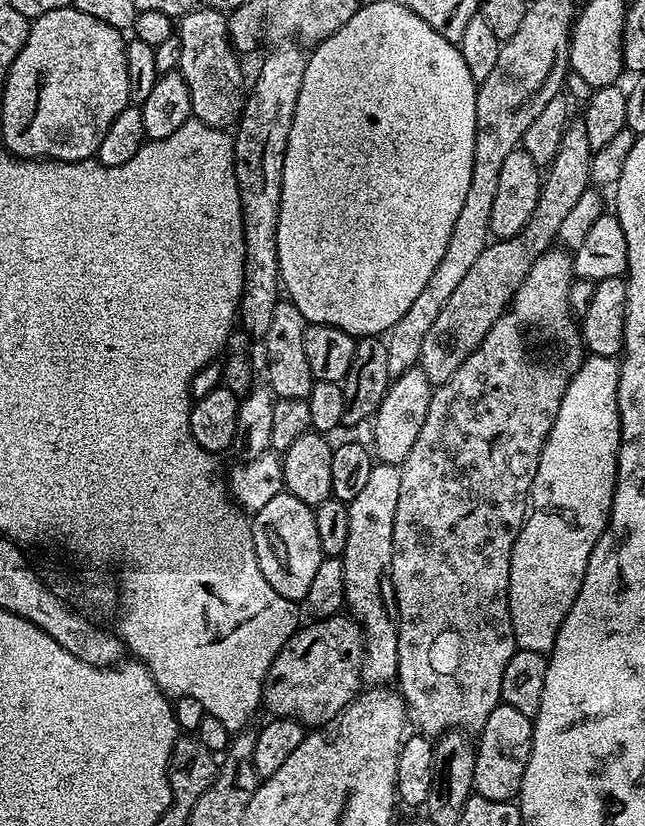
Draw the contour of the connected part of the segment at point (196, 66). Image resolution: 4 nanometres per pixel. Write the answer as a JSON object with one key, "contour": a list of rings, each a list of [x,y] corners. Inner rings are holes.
{"contour":[[[197,6],[185,16],[179,17],[178,35],[182,42],[182,58],[178,71],[184,75],[184,81],[190,90],[193,117],[211,128],[231,129],[239,121],[240,109],[244,107],[246,80],[244,84],[244,72],[240,69],[241,57],[232,47],[232,40],[228,36],[227,15],[219,8]]]}

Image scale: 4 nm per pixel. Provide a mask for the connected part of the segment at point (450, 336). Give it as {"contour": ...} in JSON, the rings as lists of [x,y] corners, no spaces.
{"contour":[[[583,118],[569,119],[561,134],[561,145],[543,173],[538,206],[530,222],[526,222],[517,236],[497,239],[489,243],[482,254],[478,254],[474,266],[470,266],[470,274],[466,274],[466,278],[462,278],[462,283],[454,289],[454,294],[450,294],[446,306],[442,306],[442,314],[438,314],[434,326],[430,326],[430,331],[426,333],[418,366],[433,386],[454,378],[454,370],[458,370],[458,366],[462,366],[462,362],[478,350],[482,338],[486,338],[494,322],[498,322],[505,308],[512,303],[518,286],[522,286],[526,274],[530,274],[530,266],[534,266],[536,259],[557,243],[566,213],[578,203],[584,192],[589,191],[592,184],[592,154],[590,139],[586,136],[586,122]]]}

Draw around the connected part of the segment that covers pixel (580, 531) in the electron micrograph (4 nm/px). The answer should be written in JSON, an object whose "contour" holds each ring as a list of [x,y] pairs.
{"contour":[[[589,355],[574,374],[544,443],[536,481],[532,484],[530,511],[524,521],[524,529],[516,539],[510,566],[508,605],[520,648],[551,653],[562,622],[570,614],[580,594],[594,546],[608,526],[612,499],[616,494],[617,461],[620,458],[619,381],[620,365],[613,357]]]}

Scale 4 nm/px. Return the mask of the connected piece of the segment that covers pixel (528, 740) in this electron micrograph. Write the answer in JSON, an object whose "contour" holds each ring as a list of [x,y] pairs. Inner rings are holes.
{"contour":[[[501,702],[478,733],[476,761],[474,762],[474,792],[494,802],[515,801],[520,795],[526,766],[532,749],[533,717],[514,710],[514,706]]]}

